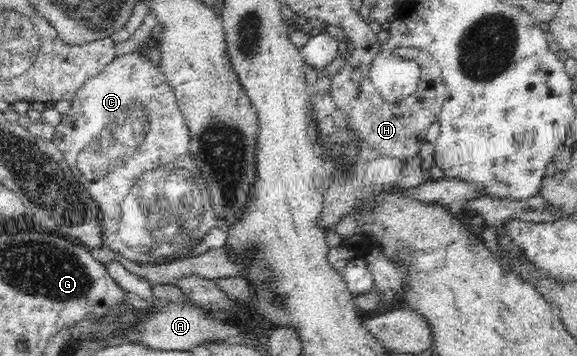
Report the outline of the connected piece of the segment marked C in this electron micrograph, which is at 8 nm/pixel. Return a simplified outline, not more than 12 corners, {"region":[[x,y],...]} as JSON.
{"region":[[140,48],[52,143],[104,247],[187,257],[215,227],[167,76]]}

